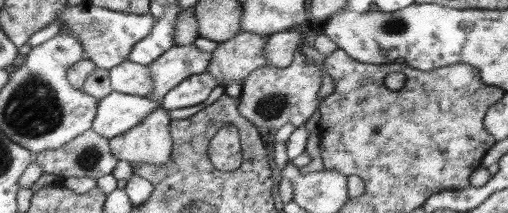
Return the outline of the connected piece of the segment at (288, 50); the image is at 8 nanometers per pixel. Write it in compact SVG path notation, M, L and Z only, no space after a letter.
M279 31L268 35L263 56L267 66L285 68L291 64L295 53L307 49L306 40L299 32Z

